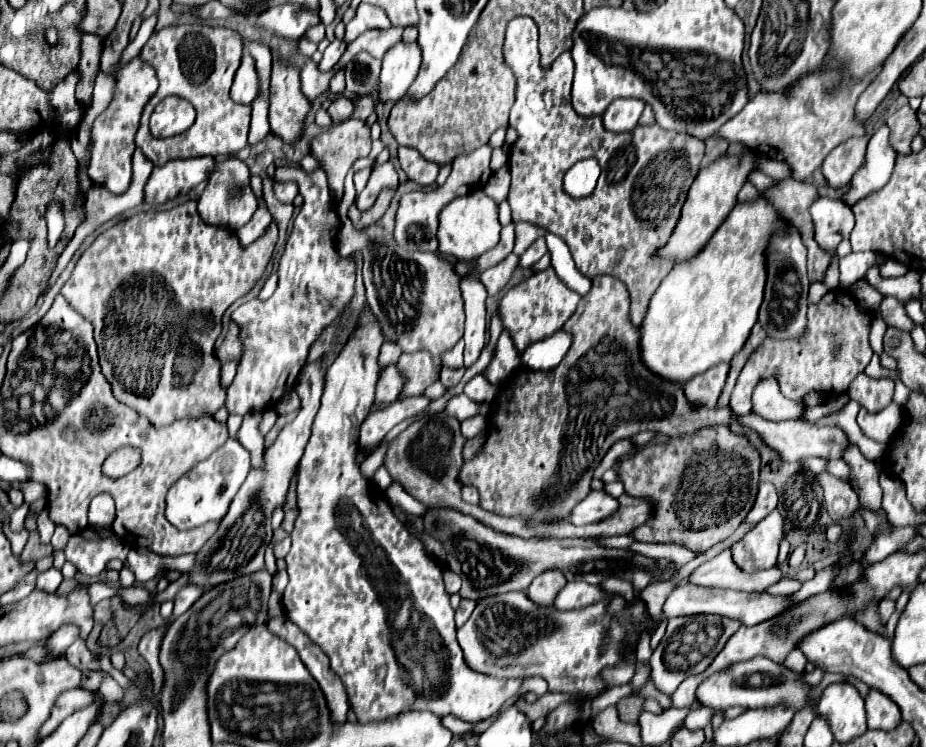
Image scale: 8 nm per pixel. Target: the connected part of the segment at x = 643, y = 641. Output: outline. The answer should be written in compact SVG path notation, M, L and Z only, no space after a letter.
M646 630L642 631L642 635L640 635L640 641L636 649L636 661L649 663L650 657L653 652L650 647L650 635L650 632Z

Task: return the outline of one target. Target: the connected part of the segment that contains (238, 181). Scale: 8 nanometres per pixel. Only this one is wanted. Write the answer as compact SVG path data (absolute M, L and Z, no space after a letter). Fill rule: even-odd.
M236 157L226 159L222 163L216 163L216 171L210 175L206 189L202 191L198 199L198 213L206 223L212 225L224 225L230 229L240 229L246 225L254 211L258 209L258 199L250 189L250 169ZM236 189L244 189L240 195L234 195Z

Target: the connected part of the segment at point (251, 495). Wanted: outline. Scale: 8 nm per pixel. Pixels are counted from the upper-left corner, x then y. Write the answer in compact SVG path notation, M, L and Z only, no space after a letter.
M308 363L304 367L304 371L300 373L298 389L302 399L302 409L298 417L288 423L280 431L276 441L264 451L264 467L250 469L244 485L236 493L236 499L232 501L232 507L228 509L226 517L220 521L216 533L196 553L196 563L188 571L188 585L204 587L204 591L208 591L240 575L250 575L264 569L264 551L272 539L272 511L284 505L286 501L290 481L296 473L300 455L304 453L304 447L308 443L312 419L320 407L320 391L324 391L324 371L320 369L320 363Z

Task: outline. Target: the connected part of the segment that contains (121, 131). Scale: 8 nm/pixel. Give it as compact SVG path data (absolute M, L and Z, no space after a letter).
M134 57L122 65L116 73L116 89L112 101L104 113L100 113L92 127L92 159L88 167L88 177L94 185L106 187L112 195L125 193L132 179L132 153L134 153L134 135L138 131L138 121L144 105L158 89L158 77L154 67L150 67L140 57Z

